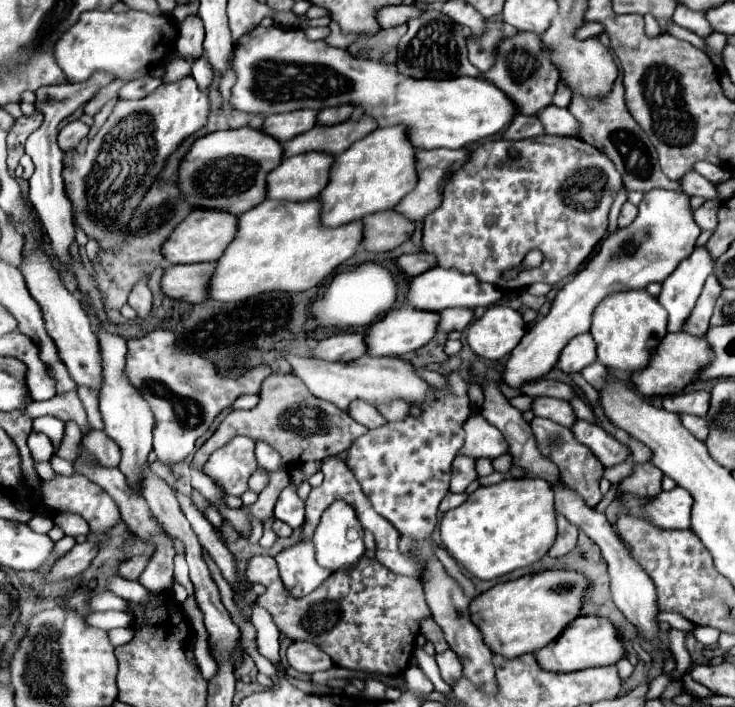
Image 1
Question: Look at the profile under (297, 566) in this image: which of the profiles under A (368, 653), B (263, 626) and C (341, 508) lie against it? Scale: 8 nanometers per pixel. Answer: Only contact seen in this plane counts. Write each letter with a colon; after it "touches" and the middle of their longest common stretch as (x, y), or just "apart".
A: touches (286, 587)
B: apart
C: touches (317, 560)

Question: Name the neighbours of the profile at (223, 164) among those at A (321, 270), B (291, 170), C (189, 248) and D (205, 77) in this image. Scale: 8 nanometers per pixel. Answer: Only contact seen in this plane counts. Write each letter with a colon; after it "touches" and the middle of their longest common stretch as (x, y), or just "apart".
A: touches (252, 207)
B: touches (267, 176)
C: touches (216, 210)
D: apart

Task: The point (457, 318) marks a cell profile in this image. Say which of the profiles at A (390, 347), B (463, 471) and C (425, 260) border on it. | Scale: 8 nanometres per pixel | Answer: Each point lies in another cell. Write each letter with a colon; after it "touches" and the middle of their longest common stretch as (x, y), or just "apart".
A: touches (438, 321)
B: apart
C: apart

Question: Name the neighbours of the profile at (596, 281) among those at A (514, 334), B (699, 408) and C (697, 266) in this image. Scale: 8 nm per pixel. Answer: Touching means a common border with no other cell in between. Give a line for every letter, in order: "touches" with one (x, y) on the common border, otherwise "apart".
A: touches (519, 341)
B: apart
C: touches (678, 265)

